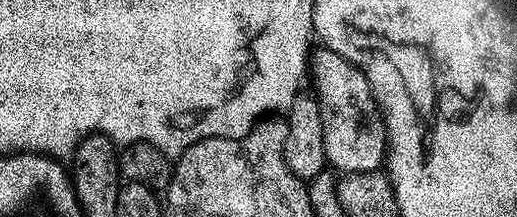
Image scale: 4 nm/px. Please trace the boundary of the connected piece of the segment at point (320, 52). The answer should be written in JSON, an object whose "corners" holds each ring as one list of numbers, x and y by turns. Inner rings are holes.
{"corners":[[316,46,309,56,309,83,312,83,314,94,319,101,319,112,321,113,321,125,323,126,323,144,325,145,325,157,328,164,339,173,365,173,366,171,378,171,384,166,387,157,387,126,383,123,383,116,379,113,379,106,375,103,375,98,371,92,367,78,363,76,363,71,359,67,354,67,345,57,333,53,328,47]]}

